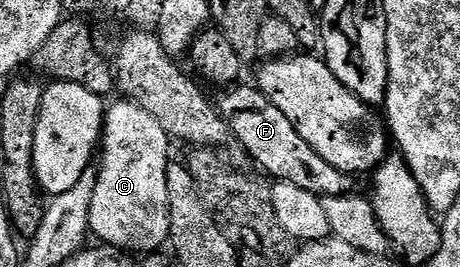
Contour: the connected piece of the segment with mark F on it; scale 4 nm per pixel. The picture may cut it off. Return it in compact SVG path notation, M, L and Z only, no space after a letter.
M235 85L224 90L227 92L217 99L217 106L229 125L234 142L239 142L268 171L266 174L272 180L298 185L320 197L350 195L356 190L356 176L329 165L329 161L325 161L325 157L321 157L321 153L317 153L301 133L297 133L293 121L289 121L289 117L285 117L285 113L281 113L281 109L277 109L277 105L273 105L258 86L243 86Z

